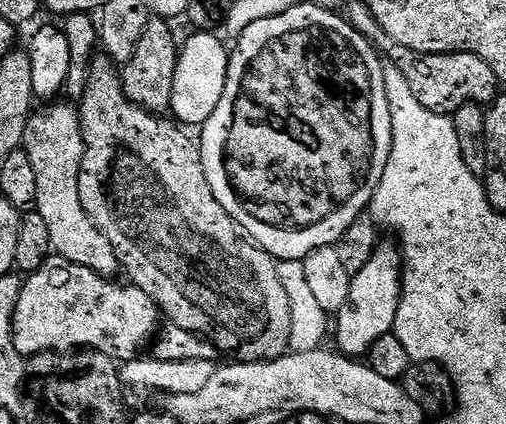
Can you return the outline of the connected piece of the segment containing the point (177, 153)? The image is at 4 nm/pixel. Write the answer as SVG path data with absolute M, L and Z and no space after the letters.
M100 57L93 62L87 72L88 84L84 87L84 96L78 102L80 113L80 128L84 138L84 160L82 161L82 173L78 181L78 191L82 197L82 209L110 237L110 245L116 247L116 258L119 266L128 270L131 286L142 289L153 299L160 308L163 318L182 329L190 329L190 333L198 333L203 339L209 339L216 345L217 352L229 351L233 360L242 363L261 363L271 359L280 359L289 354L290 348L290 297L286 297L286 289L282 289L282 281L278 277L278 263L271 255L267 255L260 247L256 246L251 239L245 236L244 231L218 205L218 197L210 189L210 181L206 181L206 169L202 165L200 148L197 140L187 135L189 132L183 126L177 125L171 118L161 117L159 114L142 109L134 105L124 92L124 85L119 74L114 72L113 64L107 58Z

